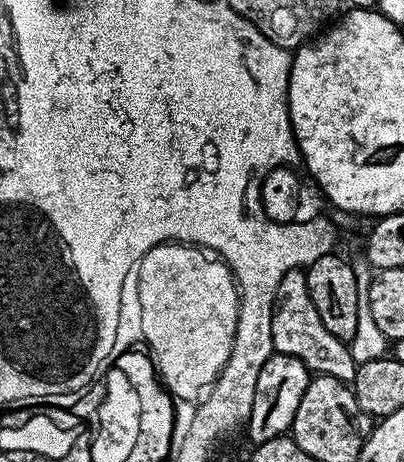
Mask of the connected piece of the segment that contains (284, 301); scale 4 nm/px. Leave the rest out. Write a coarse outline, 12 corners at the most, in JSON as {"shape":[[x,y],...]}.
{"shape":[[301,268],[287,270],[273,303],[274,352],[310,373],[352,382],[358,364],[335,338]]}

